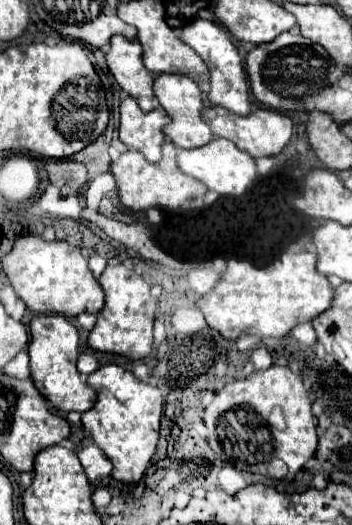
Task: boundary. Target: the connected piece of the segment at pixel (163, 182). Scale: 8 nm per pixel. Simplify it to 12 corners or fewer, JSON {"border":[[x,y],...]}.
{"border":[[166,141],[160,163],[126,151],[112,163],[120,201],[200,209],[208,189],[178,169]]}

